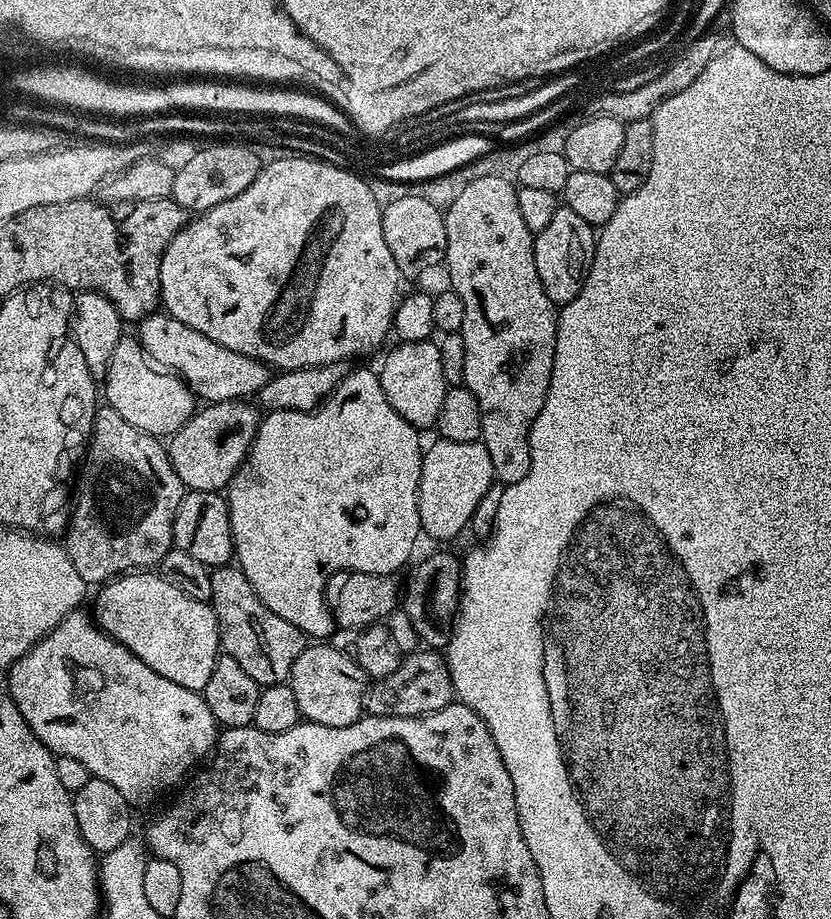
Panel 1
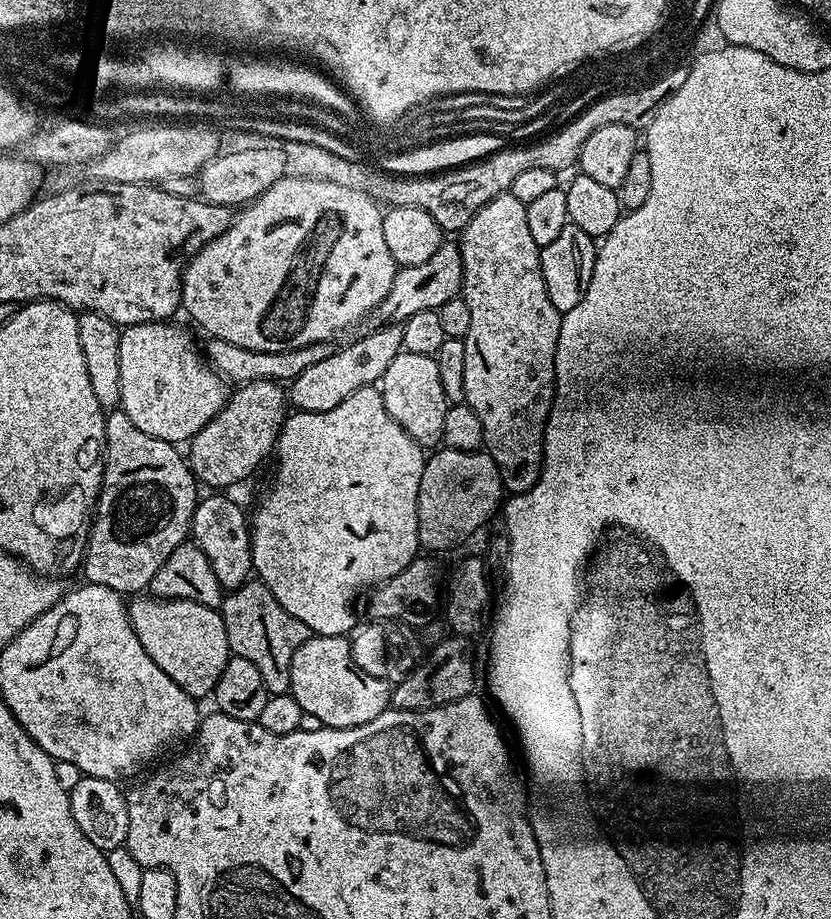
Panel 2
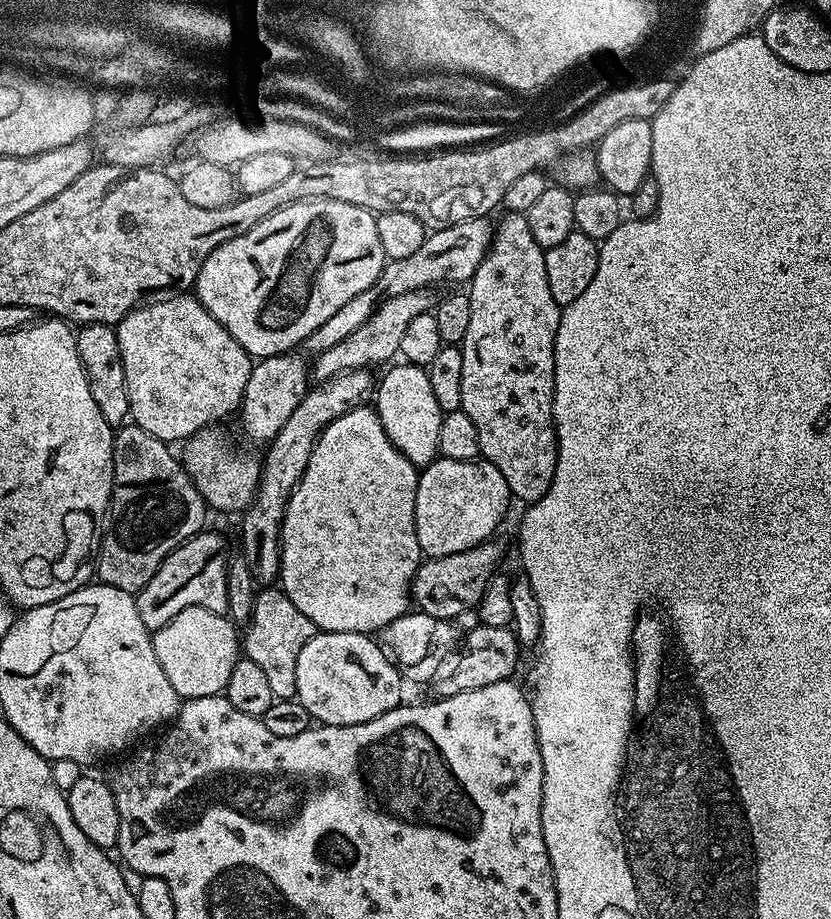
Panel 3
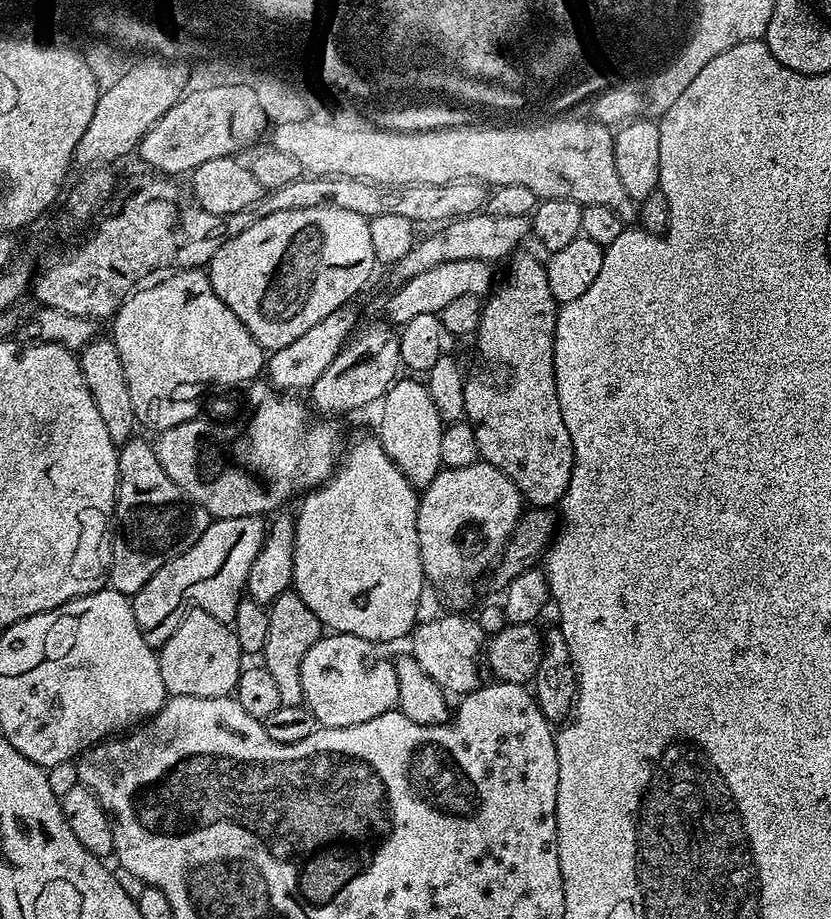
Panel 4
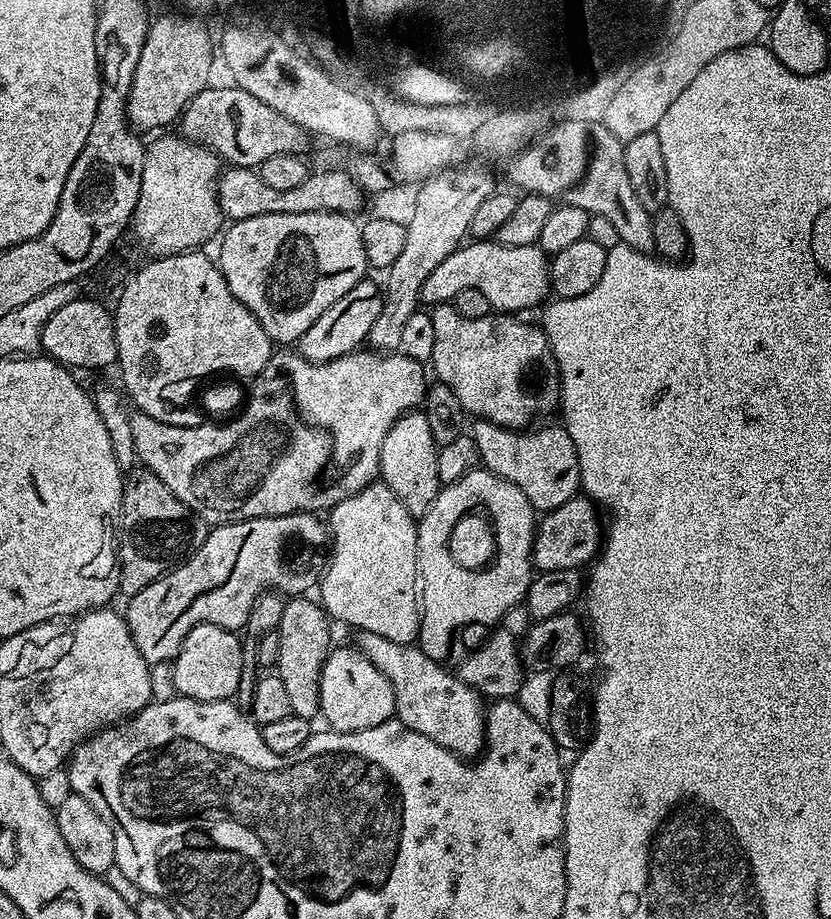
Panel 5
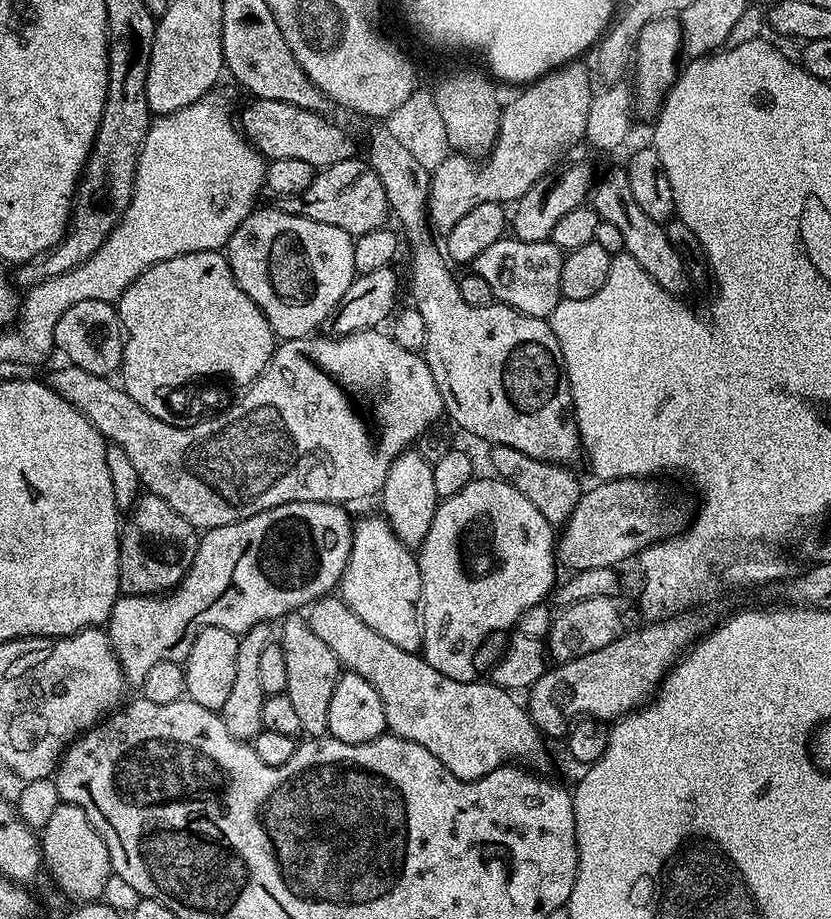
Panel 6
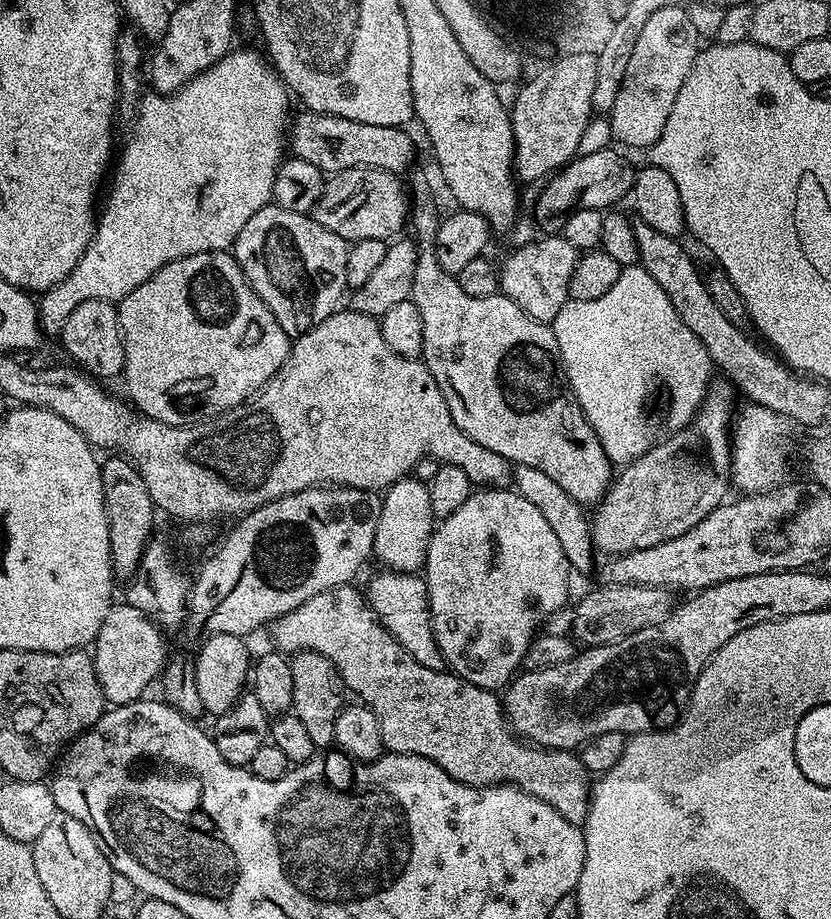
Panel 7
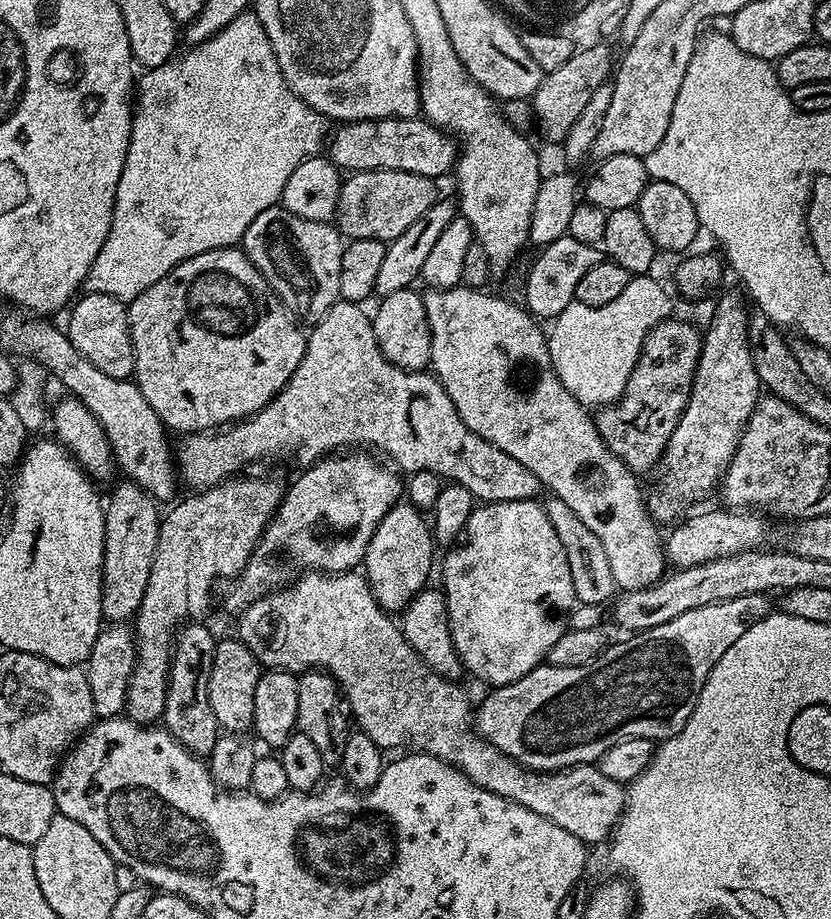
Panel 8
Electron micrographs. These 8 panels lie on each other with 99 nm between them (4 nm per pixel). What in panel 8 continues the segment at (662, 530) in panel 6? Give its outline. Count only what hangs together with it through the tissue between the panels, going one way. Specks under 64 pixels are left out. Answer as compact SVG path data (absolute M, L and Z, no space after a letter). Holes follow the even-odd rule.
M737 292L726 293L717 302L708 329L703 329L700 361L684 413L674 426L674 434L670 434L670 442L666 442L666 450L654 469L656 481L649 492L647 489L648 513L657 525L675 525L689 511L687 508L691 504L717 491L725 472L732 465L744 427L761 399L762 385L754 370L748 345L750 308L745 297Z

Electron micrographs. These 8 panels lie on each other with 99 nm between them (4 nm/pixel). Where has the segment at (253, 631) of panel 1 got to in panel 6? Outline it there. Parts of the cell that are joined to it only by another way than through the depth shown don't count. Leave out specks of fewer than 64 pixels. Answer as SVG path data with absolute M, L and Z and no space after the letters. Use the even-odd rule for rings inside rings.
M289 614L283 617L283 624L284 629L278 632L278 643L286 658L286 692L298 714L301 733L312 738L323 737L328 731L330 698L334 698L334 686L340 681L342 665L334 650L314 634L303 615Z

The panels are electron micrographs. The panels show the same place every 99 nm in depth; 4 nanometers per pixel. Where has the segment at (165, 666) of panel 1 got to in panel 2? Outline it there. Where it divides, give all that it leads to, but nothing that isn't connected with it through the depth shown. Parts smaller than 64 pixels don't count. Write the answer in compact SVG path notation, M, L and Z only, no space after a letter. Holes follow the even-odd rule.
M148 594L137 595L133 600L136 601L127 605L128 620L134 634L138 634L138 642L142 642L142 650L146 650L186 694L211 697L230 655L223 615L193 600L162 600Z

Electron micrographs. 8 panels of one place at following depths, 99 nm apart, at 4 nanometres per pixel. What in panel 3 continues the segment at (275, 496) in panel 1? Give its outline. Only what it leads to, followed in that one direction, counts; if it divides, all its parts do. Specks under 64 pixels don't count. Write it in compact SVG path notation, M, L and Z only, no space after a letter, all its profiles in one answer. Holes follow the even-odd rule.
M361 406L342 414L342 418L334 418L330 426L326 426L320 432L316 440L314 450L310 454L310 462L298 482L298 486L292 491L290 502L286 506L286 518L280 527L280 575L279 587L285 594L314 622L314 626L321 632L362 632L365 634L379 633L394 618L404 615L410 608L410 589L412 579L422 562L422 553L418 546L418 534L414 526L414 498L416 497L417 465L411 464L400 451L390 442L386 430L380 421L380 415L375 407Z

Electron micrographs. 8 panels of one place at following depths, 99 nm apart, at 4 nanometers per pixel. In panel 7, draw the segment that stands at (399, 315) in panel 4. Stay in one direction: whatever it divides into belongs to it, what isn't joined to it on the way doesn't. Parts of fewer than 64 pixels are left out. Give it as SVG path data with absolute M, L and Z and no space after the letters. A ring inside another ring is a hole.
M562 234L556 236L544 236L541 240L532 240L529 244L524 244L521 248L516 248L504 260L504 265L499 265L500 292L514 301L530 318L534 318L543 324L551 324L553 318L562 310L562 306L569 303L568 291L570 290L570 278L574 274L574 266L578 259L578 249L570 246Z

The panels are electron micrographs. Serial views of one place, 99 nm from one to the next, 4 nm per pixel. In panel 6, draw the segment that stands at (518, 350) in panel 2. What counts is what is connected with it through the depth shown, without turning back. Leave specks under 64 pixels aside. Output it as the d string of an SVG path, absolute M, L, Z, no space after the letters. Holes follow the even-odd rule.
M501 444L495 445L491 452L492 468L496 471L493 473L510 486L514 486L514 490L523 494L537 510L542 510L542 518L546 518L546 522L554 526L563 526L568 521L574 506L578 506L582 491L580 480L572 473L571 467L530 458L530 454L522 454L522 450L514 450Z

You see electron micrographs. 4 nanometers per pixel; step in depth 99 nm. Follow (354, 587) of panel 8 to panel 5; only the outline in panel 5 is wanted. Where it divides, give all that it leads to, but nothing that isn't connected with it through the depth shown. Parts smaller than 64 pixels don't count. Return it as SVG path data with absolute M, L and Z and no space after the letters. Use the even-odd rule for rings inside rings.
M357 631L355 647L370 658L396 691L395 719L403 722L405 728L418 734L426 734L430 742L438 742L461 758L476 758L486 747L486 719L480 693L461 680L455 671L447 672L445 665L431 658L418 646L405 646L382 638L382 634Z

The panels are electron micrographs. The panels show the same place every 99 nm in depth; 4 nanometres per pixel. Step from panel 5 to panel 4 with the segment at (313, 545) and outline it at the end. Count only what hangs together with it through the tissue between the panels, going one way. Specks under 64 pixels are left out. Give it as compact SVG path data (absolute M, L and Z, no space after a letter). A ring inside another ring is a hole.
M259 516L213 519L202 538L194 542L194 546L166 561L158 570L158 574L154 574L154 578L150 578L150 582L146 582L146 586L142 586L142 590L138 590L136 595L131 597L134 618L142 630L142 638L146 638L149 646L159 650L170 638L170 634L174 634L185 614L194 608L209 612L214 618L225 622L235 621L238 602L245 591L250 566L254 566L254 558L264 544L265 531L265 521Z

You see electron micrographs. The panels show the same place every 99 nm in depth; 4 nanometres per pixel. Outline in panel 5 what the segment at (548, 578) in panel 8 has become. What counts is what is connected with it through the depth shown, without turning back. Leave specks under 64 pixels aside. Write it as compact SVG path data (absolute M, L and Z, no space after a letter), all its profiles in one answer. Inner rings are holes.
M477 466L470 474L458 478L458 482L441 487L430 510L419 517L416 525L418 599L422 605L418 647L431 660L447 661L456 644L459 628L472 628L475 624L499 625L503 621L500 619L515 604L525 603L534 575L532 543L537 523L538 513L526 494L483 466Z

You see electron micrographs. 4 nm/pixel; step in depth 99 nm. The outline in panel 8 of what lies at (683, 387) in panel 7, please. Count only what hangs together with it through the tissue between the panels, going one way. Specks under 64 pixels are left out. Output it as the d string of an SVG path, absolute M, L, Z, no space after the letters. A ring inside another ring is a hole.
M640 274L635 278L629 279L628 288L622 290L622 294L618 294L618 298L614 298L614 302L606 302L606 306L582 306L573 302L570 306L566 306L566 310L562 310L562 314L558 314L551 321L552 332L547 333L548 337L548 353L552 359L552 368L558 374L558 378L562 382L562 386L566 386L566 390L570 390L570 394L574 394L574 398L579 400L585 406L607 406L613 404L620 395L626 390L626 382L630 382L630 374L634 370L634 366L640 357L640 351L644 349L644 340L650 334L650 330L654 330L654 326L658 326L661 320L669 319L673 315L672 300L664 293L664 288L653 277L648 274Z

